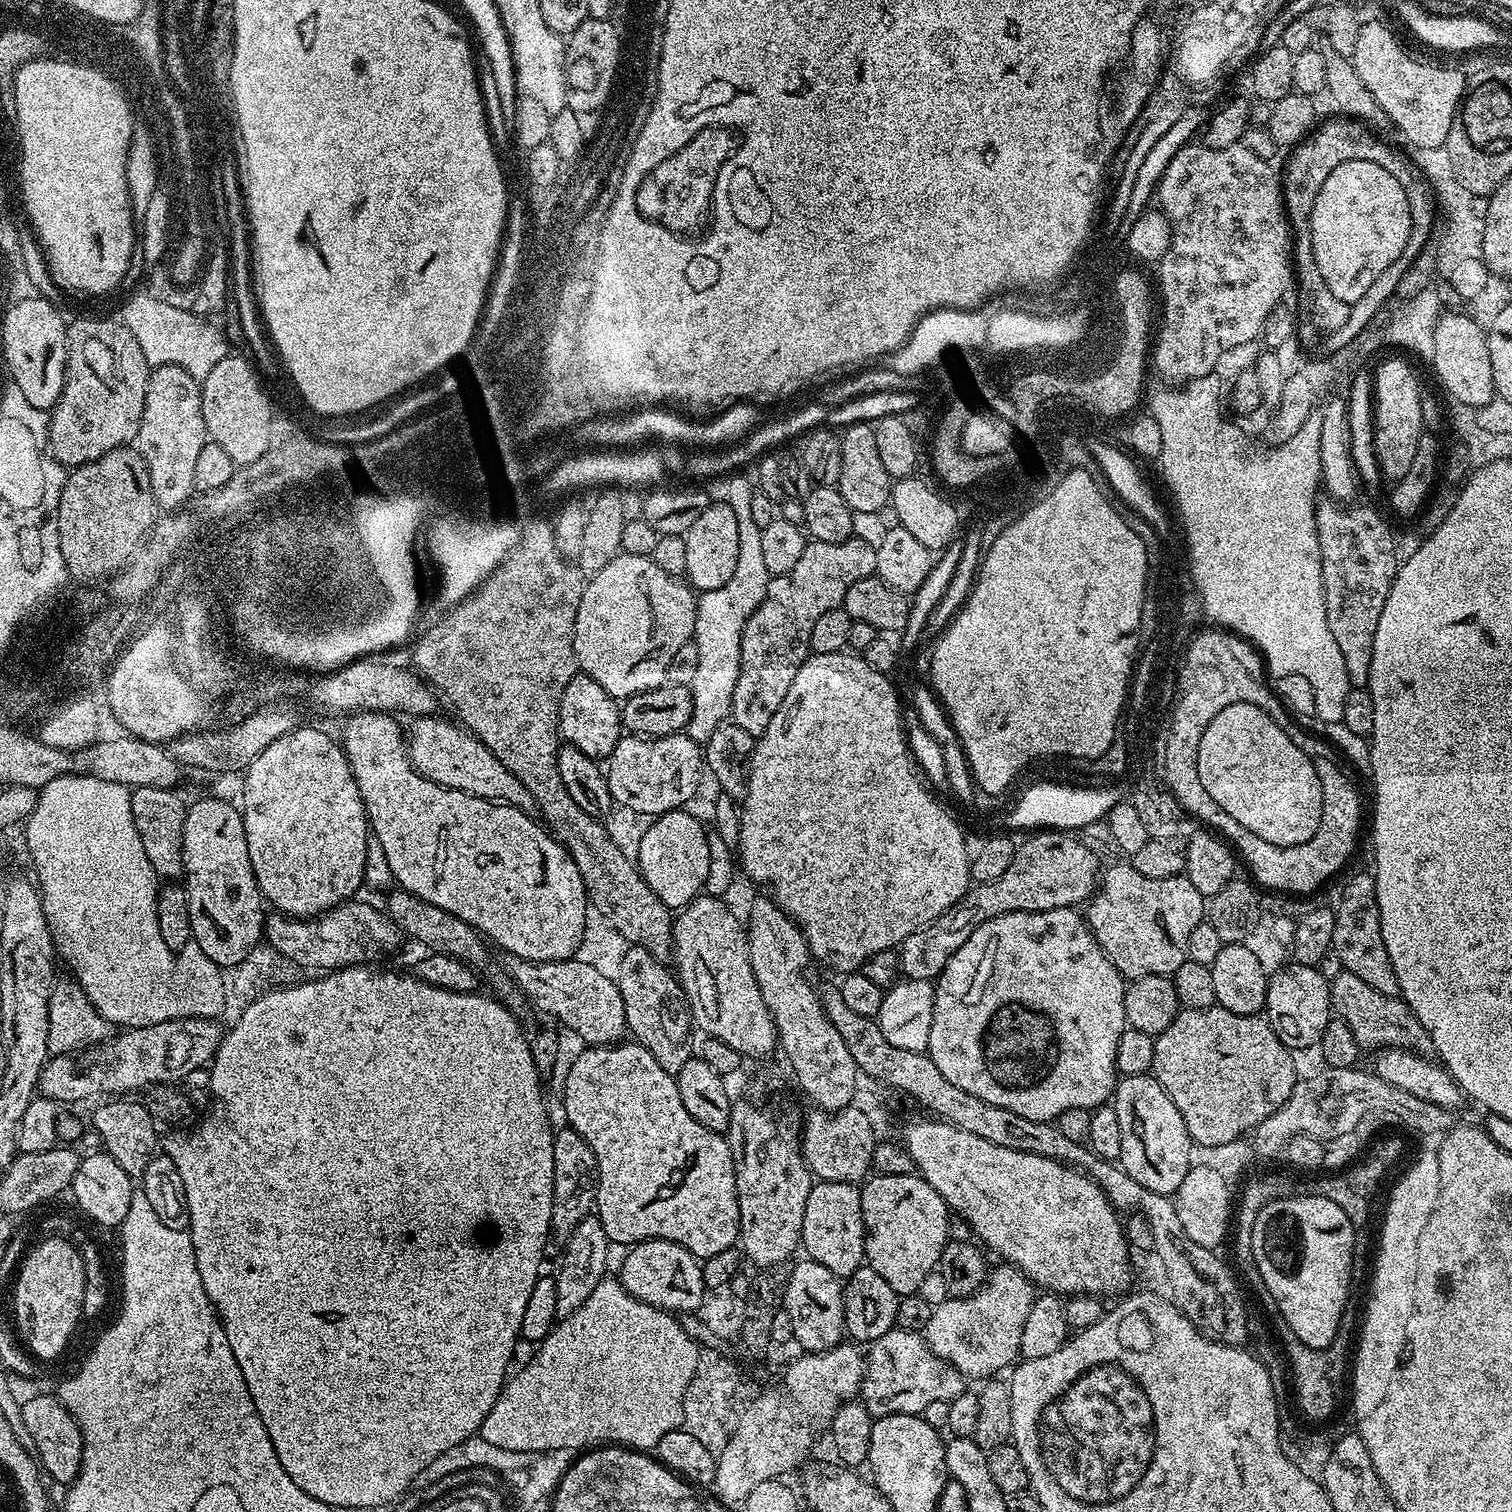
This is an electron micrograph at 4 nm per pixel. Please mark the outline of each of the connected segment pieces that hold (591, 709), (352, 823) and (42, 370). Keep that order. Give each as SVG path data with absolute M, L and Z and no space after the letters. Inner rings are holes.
M578 674L570 678L566 690L562 690L562 702L558 710L558 736L569 748L577 748L593 758L606 758L614 750L622 735L621 705L616 697L606 694L594 678Z
M293 727L258 758L249 762L244 776L244 829L250 866L260 887L260 895L277 913L289 918L315 918L361 891L366 870L366 850L370 839L368 815L354 782L352 767L343 747L320 728Z
M48 300L24 301L23 313L9 317L7 327L8 359L16 373L26 402L41 410L50 410L58 402L66 374L68 330L66 320Z

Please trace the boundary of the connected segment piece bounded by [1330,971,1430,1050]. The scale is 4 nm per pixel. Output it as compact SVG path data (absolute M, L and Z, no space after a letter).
M1346 971L1340 972L1338 978L1330 982L1330 991L1335 1015L1348 1023L1350 1030L1354 1030L1354 1038L1365 1049L1403 1046L1409 1050L1424 1050L1424 1047L1429 1047L1430 1041L1424 1035L1418 1018L1400 996L1378 994L1378 990L1366 986L1362 978L1354 978L1354 974Z

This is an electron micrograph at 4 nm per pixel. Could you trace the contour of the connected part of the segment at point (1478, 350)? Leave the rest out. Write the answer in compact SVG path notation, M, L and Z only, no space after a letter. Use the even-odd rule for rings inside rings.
M1445 311L1434 330L1434 360L1431 367L1436 369L1440 384L1449 392L1451 399L1477 410L1486 407L1496 396L1494 374L1490 366L1488 333L1476 320L1460 312Z

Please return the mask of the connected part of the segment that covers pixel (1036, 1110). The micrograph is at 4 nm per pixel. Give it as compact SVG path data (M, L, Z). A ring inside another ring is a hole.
M1055 908L1045 912L1011 912L998 918L990 918L966 938L962 950L946 962L942 974L934 981L934 1022L930 1022L930 1042L927 1054L942 1070L948 1081L954 1082L958 1090L966 1090L966 1094L974 1094L974 1098L982 1098L990 1106L1002 1106L1002 1110L1010 1110L1014 1114L1022 1114L1022 1118L1031 1120L1055 1121L1066 1110L1087 1108L1089 1110L1107 1104L1113 1099L1116 1091L1118 1073L1116 1071L1116 1051L1118 1038L1126 1027L1126 1010L1124 1009L1125 977L1106 958L1106 954L1098 946L1094 934L1088 928L1087 919L1079 916L1076 908Z

